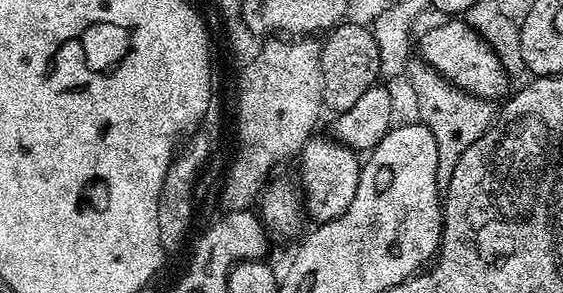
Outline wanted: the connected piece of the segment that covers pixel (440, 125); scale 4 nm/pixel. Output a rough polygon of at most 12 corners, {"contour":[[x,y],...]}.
{"contour":[[420,59],[406,77],[417,118],[438,145],[446,189],[495,104],[460,90]]}

